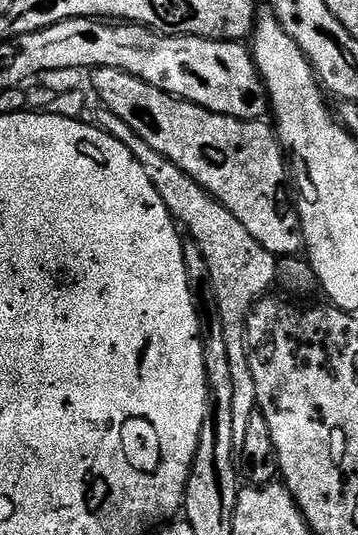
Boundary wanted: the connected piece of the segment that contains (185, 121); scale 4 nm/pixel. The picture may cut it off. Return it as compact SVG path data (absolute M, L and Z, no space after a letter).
M95 68L92 69L91 76L93 88L97 91L98 98L105 103L104 107L108 112L127 122L127 126L131 126L131 130L135 130L135 134L139 134L139 138L143 138L143 142L151 146L151 150L175 162L179 170L186 172L200 188L214 196L224 211L235 214L235 218L239 218L239 222L247 226L250 238L259 242L263 250L278 258L296 256L302 251L305 239L301 233L301 220L296 211L281 212L280 206L277 205L281 200L281 187L284 186L285 180L287 184L287 157L281 147L281 141L277 139L276 131L270 125L268 128L264 119L236 120L234 116L212 112L189 100L168 96L163 90L118 68Z

